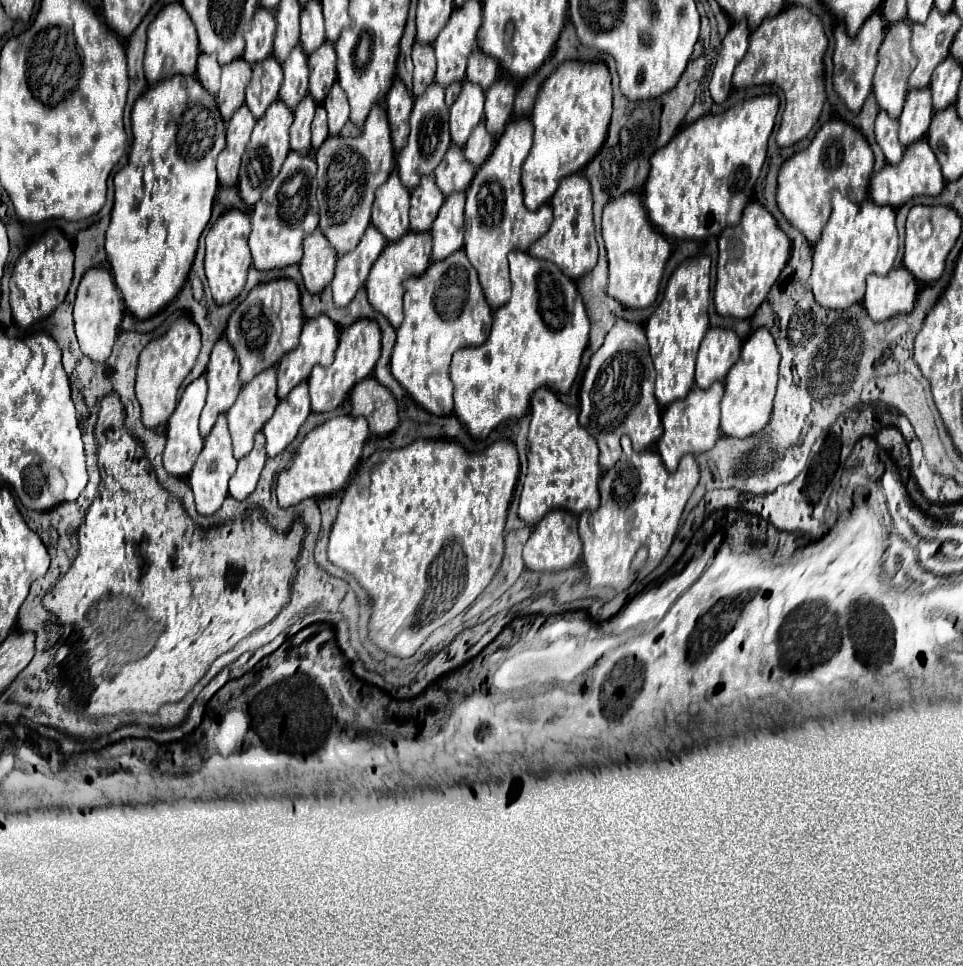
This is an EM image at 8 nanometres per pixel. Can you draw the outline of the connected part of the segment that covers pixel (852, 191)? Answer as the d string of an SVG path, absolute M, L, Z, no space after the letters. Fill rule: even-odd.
M828 120L814 136L814 140L810 142L810 146L794 156L790 156L778 174L778 210L784 214L784 218L794 224L804 236L806 240L814 246L820 240L822 228L826 224L826 220L830 218L830 196L832 192L842 192L846 198L850 198L852 202L862 202L868 194L868 182L870 182L870 174L874 168L874 152L868 144L868 140L864 138L864 134L860 130L856 130L854 126L850 126L844 120Z

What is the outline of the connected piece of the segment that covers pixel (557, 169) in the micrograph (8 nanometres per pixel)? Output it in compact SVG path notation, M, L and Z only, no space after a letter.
M562 62L542 84L534 110L534 142L522 164L524 204L534 210L554 196L562 178L580 172L600 150L606 140L612 114L612 82L604 62Z

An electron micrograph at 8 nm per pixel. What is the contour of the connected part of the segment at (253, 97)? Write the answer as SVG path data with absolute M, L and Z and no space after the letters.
M274 56L264 62L252 64L252 80L246 88L246 106L248 110L260 118L266 108L278 98L278 90L282 84L282 66Z

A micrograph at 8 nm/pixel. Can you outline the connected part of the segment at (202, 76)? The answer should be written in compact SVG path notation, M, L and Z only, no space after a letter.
M200 54L196 76L198 76L204 90L208 90L210 94L218 92L218 88L220 88L220 64L214 60L214 56Z

